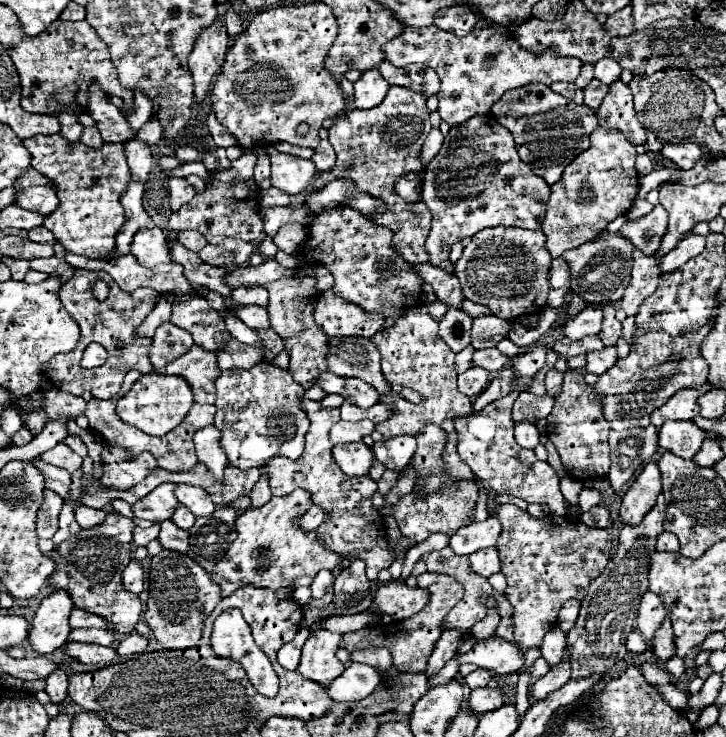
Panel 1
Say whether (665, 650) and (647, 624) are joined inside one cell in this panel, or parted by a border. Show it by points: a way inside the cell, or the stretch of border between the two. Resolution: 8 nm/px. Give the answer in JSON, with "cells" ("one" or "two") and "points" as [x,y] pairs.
{"cells":"two","points":[[651,645],[655,633],[658,631],[658,628],[661,627],[663,621],[666,618]]}

